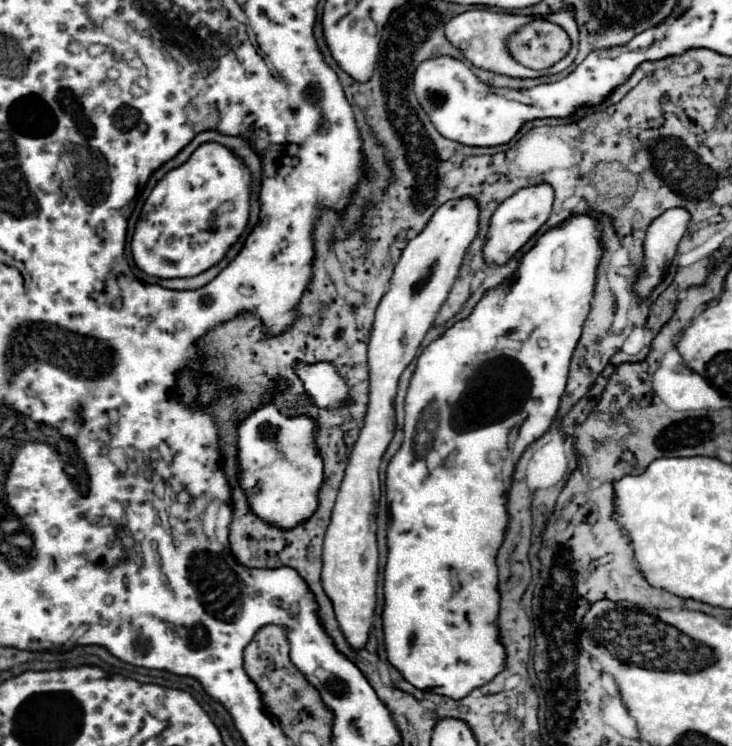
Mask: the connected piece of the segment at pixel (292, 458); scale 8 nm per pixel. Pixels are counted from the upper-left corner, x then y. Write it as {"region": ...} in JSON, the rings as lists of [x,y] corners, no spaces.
{"region":[[[273,379],[273,387],[267,391],[269,399],[259,405],[259,409],[251,411],[243,421],[237,423],[237,467],[239,467],[239,483],[247,497],[251,513],[255,513],[265,523],[279,527],[283,531],[305,523],[319,509],[319,489],[323,485],[323,459],[317,447],[317,419],[309,415],[285,417],[275,405],[273,397],[283,393],[289,387],[285,379]]]}

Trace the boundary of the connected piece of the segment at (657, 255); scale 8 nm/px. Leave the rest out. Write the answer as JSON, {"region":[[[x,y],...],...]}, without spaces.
{"region":[[[675,207],[665,211],[649,225],[643,243],[643,269],[633,285],[633,291],[639,299],[647,299],[661,283],[663,273],[677,253],[677,245],[687,229],[687,223],[689,213]]]}

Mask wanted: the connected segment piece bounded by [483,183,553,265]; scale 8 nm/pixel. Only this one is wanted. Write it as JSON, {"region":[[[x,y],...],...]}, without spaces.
{"region":[[[543,183],[535,187],[527,187],[511,195],[507,201],[503,201],[497,211],[491,217],[487,241],[483,245],[483,259],[487,265],[505,265],[509,259],[541,229],[541,225],[549,219],[553,205],[553,189]]]}

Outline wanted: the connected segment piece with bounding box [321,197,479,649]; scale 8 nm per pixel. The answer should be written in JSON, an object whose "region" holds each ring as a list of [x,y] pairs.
{"region":[[[471,197],[447,201],[435,211],[427,227],[405,247],[391,287],[381,299],[369,341],[369,405],[359,439],[349,455],[345,479],[341,483],[331,523],[323,545],[323,589],[333,601],[337,621],[347,641],[361,649],[367,643],[375,611],[377,587],[377,505],[381,497],[379,467],[395,433],[393,399],[399,377],[415,359],[425,333],[431,329],[435,315],[449,295],[451,283],[457,279],[459,265],[469,243],[477,235],[479,209]]]}

